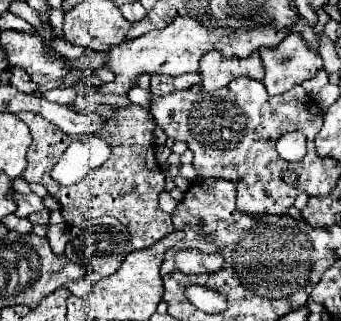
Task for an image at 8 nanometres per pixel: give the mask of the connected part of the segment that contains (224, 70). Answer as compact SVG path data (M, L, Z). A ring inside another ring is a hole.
M211 50L201 58L199 72L203 76L201 86L207 92L223 88L227 82L239 76L263 80L263 64L259 54L253 54L251 58L225 58L219 52Z

